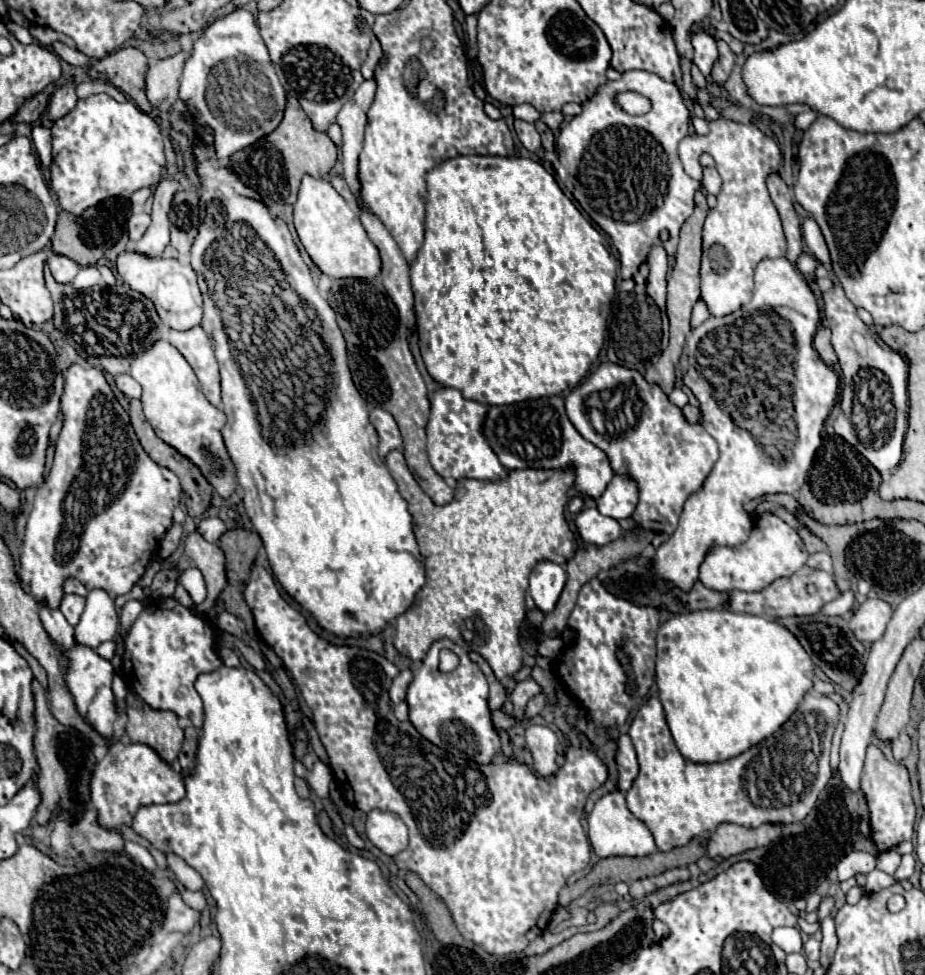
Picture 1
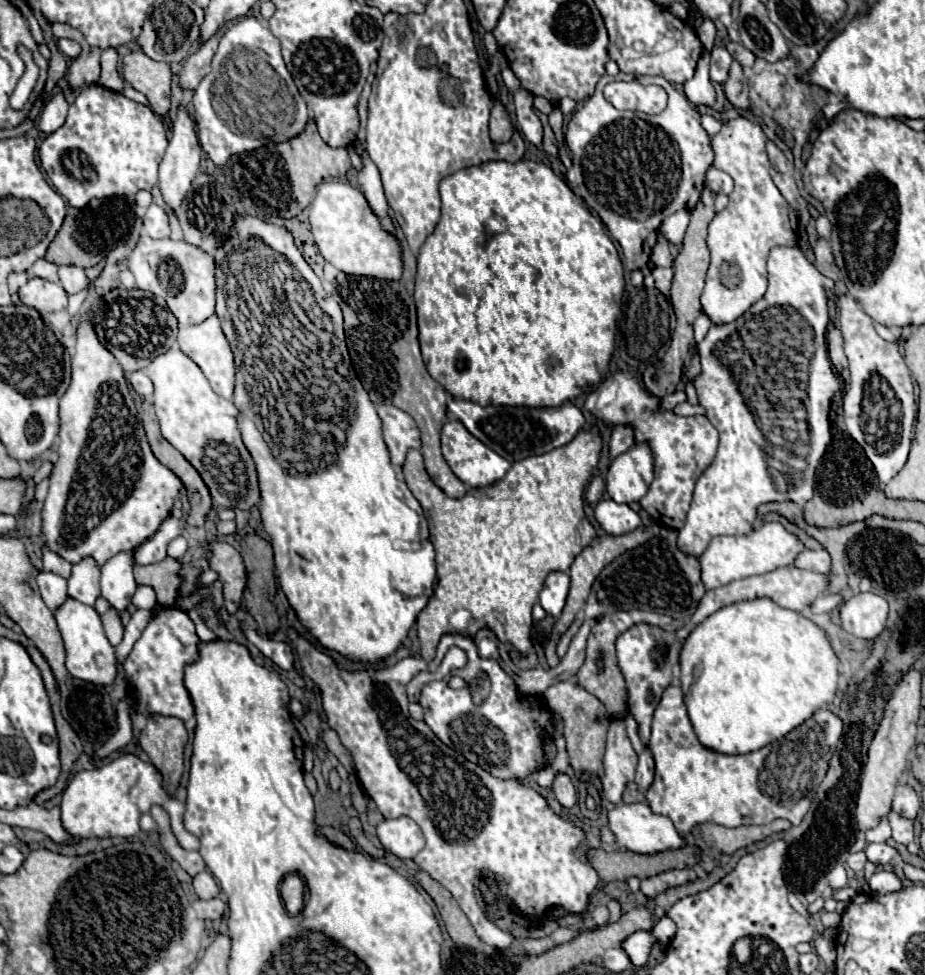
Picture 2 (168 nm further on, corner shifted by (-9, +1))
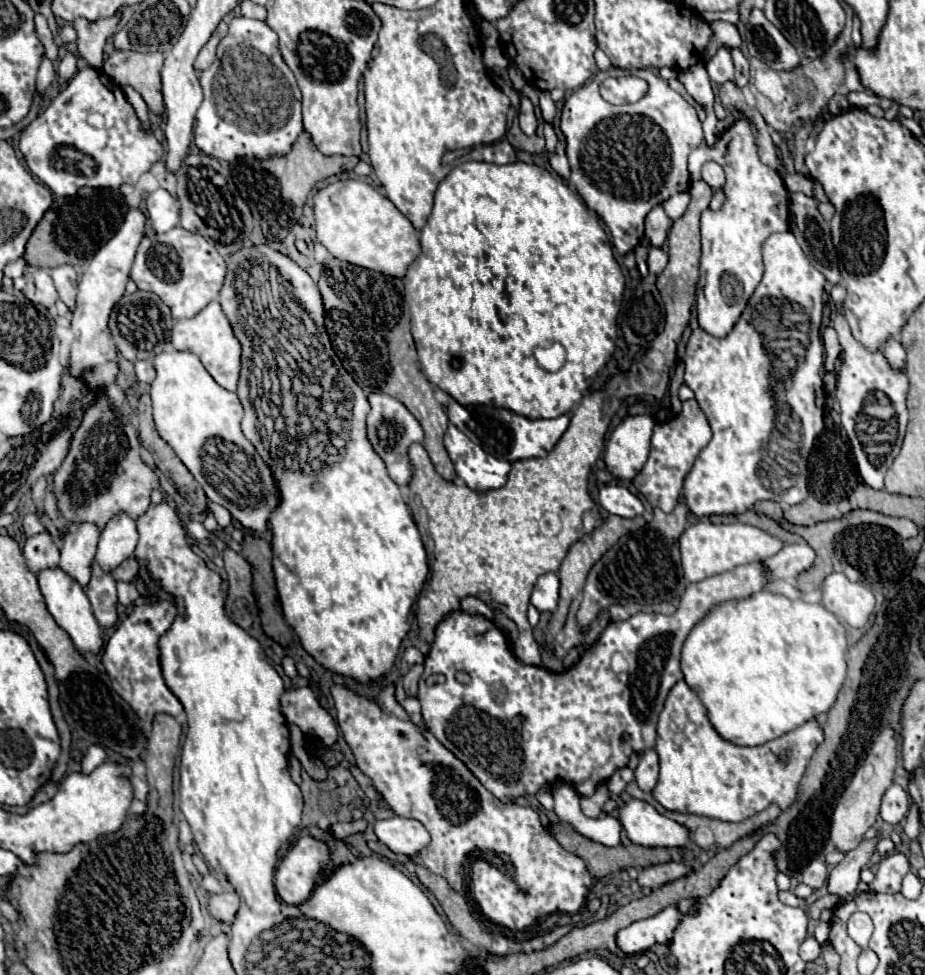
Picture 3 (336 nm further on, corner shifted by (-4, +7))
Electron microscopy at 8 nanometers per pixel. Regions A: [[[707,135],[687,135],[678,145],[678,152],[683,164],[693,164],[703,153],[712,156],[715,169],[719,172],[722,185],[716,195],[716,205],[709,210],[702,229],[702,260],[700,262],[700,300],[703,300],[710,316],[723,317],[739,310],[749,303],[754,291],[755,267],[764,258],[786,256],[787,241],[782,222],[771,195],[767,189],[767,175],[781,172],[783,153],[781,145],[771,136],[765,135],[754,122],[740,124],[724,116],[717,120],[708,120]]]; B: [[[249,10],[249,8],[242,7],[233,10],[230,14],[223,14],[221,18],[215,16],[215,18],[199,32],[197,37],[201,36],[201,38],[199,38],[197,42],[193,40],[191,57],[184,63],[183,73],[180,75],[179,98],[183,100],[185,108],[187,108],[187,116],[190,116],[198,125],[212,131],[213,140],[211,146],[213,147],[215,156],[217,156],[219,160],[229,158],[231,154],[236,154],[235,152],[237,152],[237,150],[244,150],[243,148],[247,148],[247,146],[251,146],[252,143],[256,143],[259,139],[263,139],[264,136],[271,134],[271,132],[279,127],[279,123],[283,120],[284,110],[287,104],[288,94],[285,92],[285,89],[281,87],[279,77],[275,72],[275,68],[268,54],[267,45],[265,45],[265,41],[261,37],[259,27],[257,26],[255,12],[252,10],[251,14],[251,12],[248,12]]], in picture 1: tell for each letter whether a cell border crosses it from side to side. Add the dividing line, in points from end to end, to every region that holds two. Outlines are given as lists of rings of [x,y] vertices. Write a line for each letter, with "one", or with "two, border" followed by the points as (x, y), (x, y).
A: one
B: one

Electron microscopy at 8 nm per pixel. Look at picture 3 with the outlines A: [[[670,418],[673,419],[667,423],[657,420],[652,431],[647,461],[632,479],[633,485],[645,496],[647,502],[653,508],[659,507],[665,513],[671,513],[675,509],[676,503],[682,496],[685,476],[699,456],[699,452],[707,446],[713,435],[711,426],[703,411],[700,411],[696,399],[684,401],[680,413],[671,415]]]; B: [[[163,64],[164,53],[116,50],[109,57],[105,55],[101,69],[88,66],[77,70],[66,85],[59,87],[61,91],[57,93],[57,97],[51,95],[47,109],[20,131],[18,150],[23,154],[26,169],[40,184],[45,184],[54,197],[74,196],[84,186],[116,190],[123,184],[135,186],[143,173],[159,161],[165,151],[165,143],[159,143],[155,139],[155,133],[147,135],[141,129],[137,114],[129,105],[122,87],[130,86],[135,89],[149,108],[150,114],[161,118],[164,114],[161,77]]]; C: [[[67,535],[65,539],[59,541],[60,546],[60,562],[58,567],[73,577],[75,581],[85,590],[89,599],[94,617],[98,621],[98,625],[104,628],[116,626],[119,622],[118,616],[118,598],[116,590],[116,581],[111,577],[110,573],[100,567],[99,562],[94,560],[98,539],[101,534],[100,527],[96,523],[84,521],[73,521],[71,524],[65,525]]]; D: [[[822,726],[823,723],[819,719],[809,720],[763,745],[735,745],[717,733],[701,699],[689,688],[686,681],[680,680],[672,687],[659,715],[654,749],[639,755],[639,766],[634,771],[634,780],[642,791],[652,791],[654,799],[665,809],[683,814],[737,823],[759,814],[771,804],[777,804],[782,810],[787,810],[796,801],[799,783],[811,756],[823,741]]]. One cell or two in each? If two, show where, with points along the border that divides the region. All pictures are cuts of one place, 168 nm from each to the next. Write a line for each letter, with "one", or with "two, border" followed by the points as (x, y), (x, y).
A: one
B: two, border (101, 69), (111, 78), (121, 88)
C: two, border (93, 559), (90, 563), (90, 576), (84, 588)
D: two, border (654, 749), (658, 757), (659, 770), (652, 790)

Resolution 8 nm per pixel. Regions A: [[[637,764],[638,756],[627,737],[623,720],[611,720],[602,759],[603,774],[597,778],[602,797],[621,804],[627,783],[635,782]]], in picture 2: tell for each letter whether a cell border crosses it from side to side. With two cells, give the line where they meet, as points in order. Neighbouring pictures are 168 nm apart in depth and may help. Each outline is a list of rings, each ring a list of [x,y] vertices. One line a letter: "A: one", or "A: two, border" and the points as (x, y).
A: one

